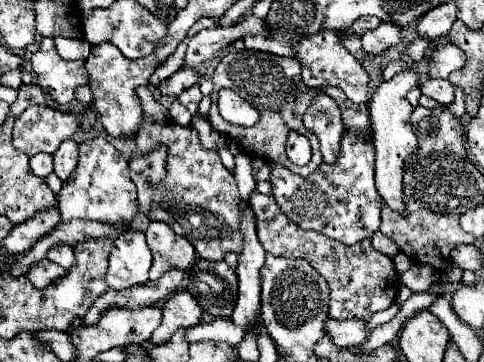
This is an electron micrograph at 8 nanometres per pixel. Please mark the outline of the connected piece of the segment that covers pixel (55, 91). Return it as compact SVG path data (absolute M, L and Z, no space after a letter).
M43 38L41 42L41 48L39 52L35 52L31 56L31 66L33 66L33 72L37 76L37 82L39 86L49 92L49 96L57 102L57 104L69 104L73 98L75 98L75 90L79 86L87 86L89 80L87 80L87 70L85 70L85 62L83 60L63 60L57 50L55 50L55 42L53 38Z

